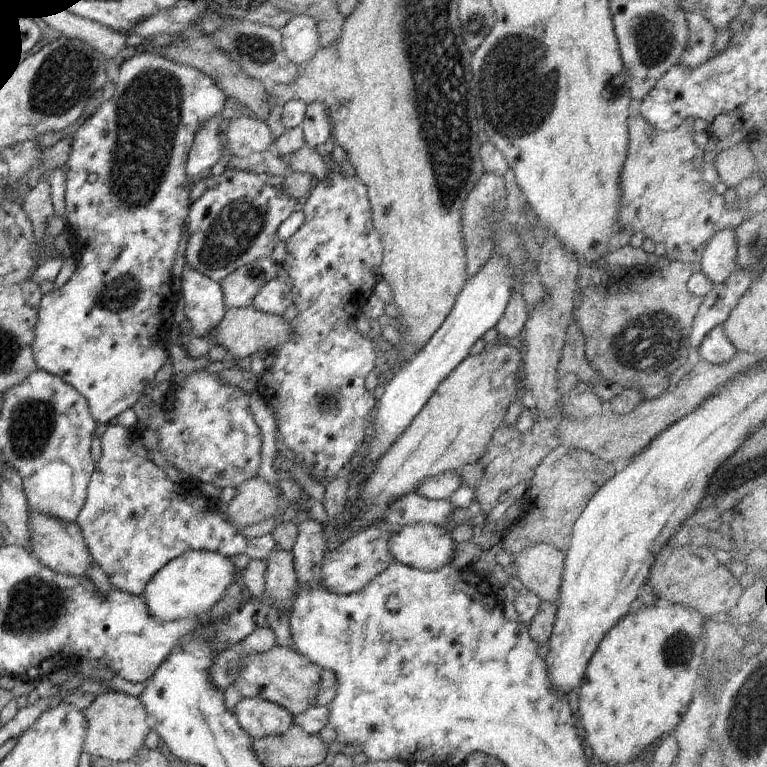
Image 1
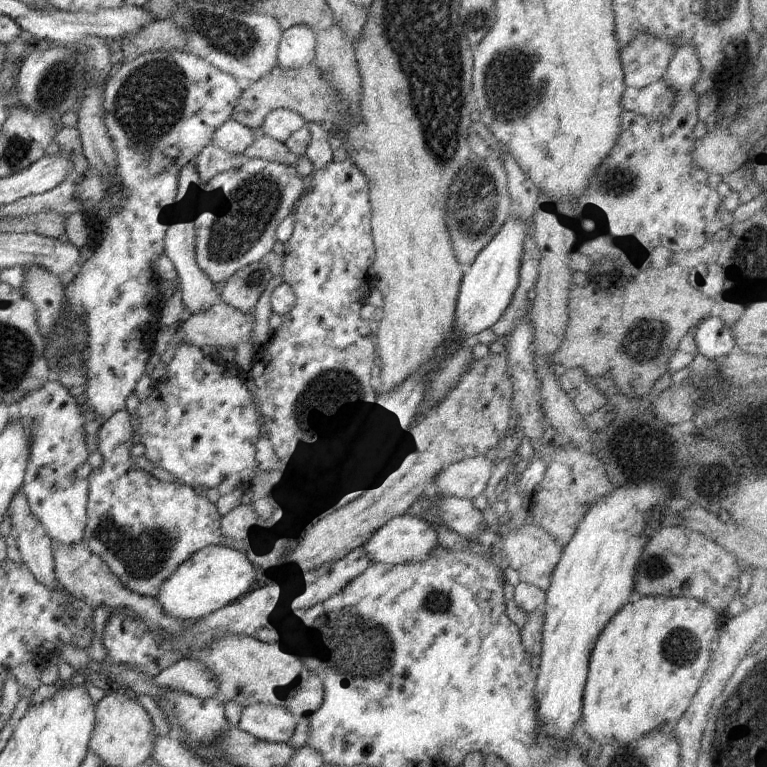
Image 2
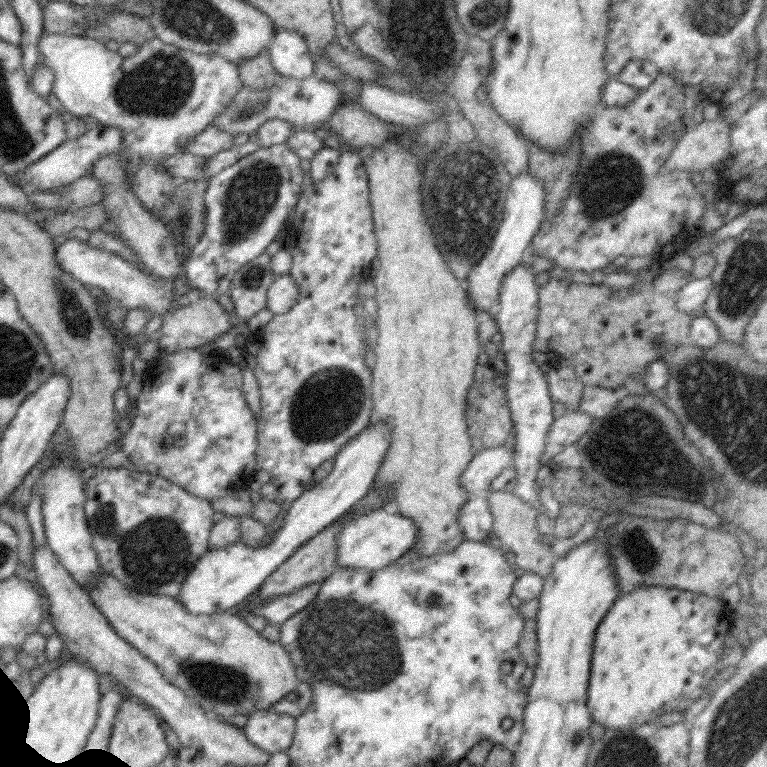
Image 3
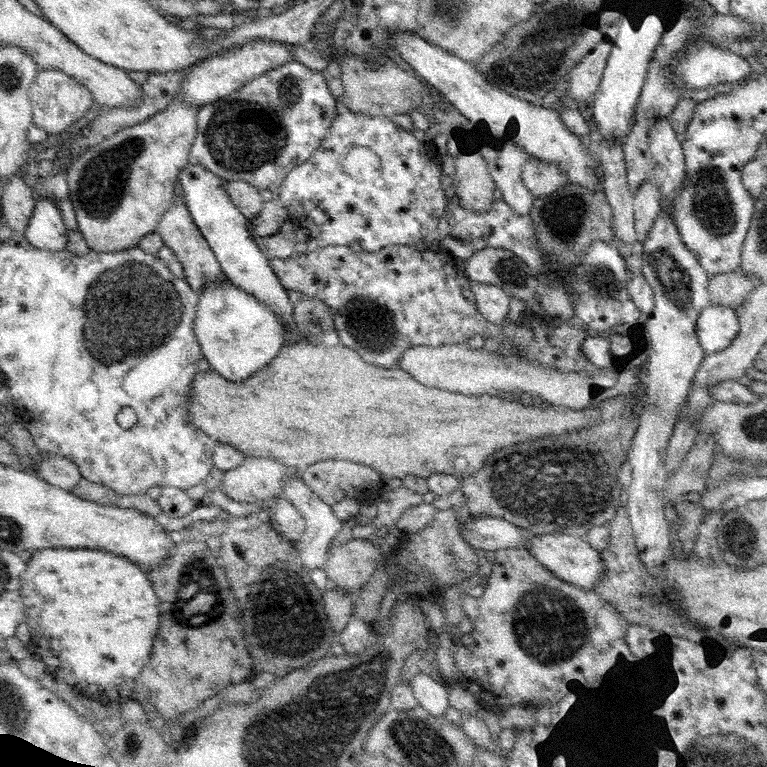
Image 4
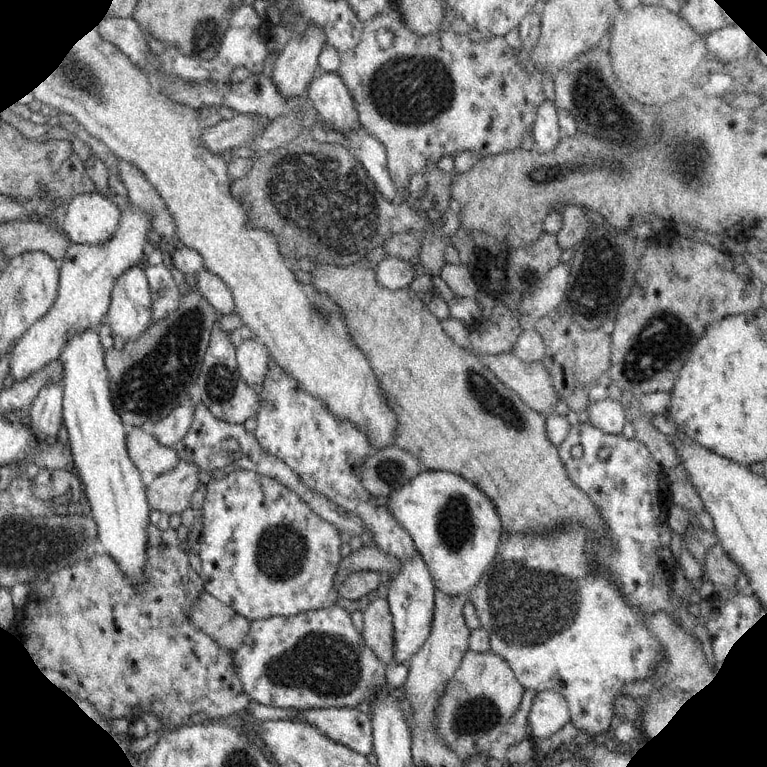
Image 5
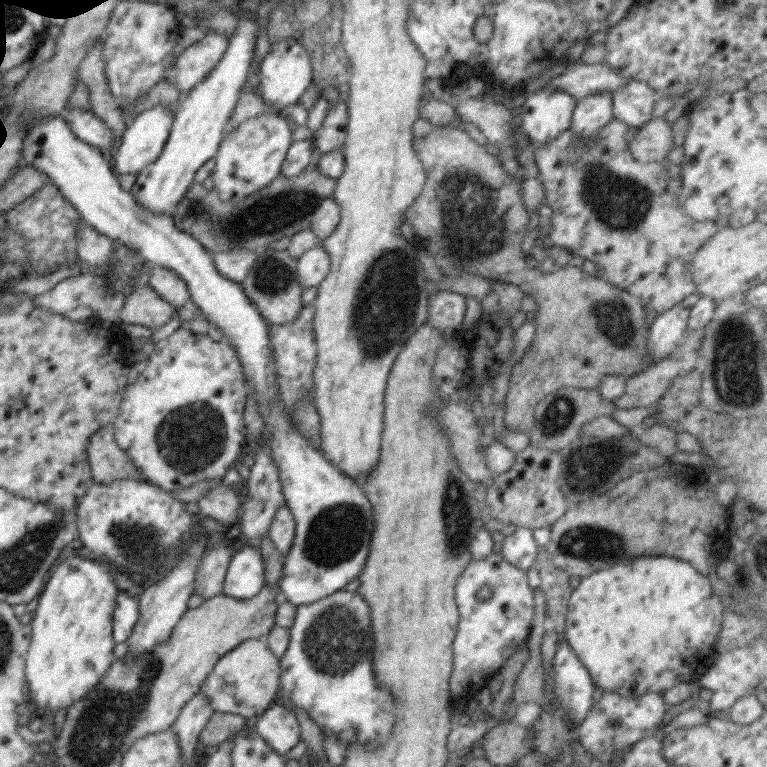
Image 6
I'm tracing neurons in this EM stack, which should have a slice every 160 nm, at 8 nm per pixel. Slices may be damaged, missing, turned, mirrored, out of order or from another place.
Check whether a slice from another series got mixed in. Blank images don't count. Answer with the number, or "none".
none

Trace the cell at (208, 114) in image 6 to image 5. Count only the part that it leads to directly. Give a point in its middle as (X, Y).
(110, 479)

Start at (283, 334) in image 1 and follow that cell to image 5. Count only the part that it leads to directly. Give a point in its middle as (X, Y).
(171, 492)

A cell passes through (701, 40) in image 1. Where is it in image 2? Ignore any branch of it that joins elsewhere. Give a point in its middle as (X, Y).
(644, 196)

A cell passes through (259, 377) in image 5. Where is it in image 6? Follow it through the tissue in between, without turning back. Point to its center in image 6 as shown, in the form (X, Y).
(313, 268)

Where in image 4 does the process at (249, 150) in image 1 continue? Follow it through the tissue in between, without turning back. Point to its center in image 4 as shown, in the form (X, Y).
(645, 201)

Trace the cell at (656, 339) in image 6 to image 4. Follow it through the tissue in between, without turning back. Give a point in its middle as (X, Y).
(432, 697)

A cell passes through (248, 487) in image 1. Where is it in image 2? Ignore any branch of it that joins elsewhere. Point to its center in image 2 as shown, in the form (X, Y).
(239, 524)

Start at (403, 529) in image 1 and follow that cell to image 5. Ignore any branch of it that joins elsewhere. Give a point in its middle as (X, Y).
(455, 526)

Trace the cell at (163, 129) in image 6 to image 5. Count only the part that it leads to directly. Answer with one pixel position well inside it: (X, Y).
(47, 419)

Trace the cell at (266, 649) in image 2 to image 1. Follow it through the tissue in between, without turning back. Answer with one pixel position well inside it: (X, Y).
(284, 676)

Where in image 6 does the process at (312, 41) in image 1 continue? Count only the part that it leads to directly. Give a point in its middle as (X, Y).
(286, 73)

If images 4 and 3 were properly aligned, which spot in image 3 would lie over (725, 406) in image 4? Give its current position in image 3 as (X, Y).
(363, 42)

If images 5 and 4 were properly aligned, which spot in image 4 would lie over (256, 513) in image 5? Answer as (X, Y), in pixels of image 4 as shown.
(401, 203)

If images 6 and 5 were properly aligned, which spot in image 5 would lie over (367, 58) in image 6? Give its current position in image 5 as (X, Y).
(147, 159)

